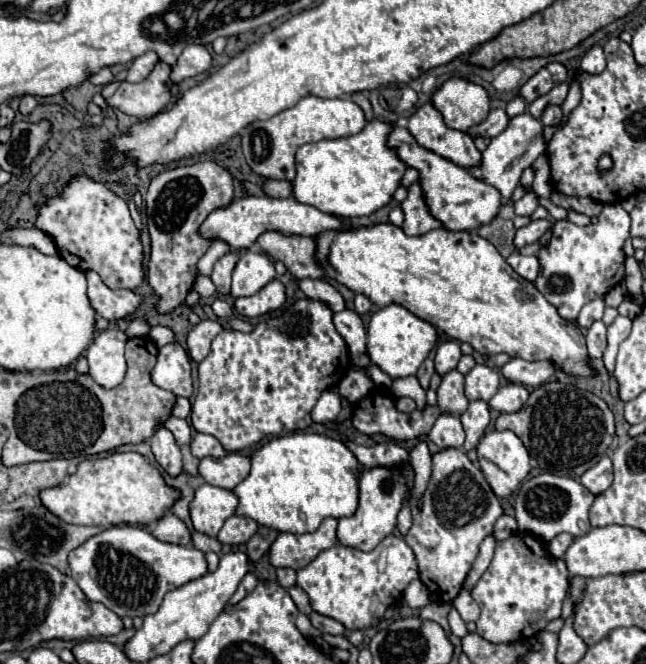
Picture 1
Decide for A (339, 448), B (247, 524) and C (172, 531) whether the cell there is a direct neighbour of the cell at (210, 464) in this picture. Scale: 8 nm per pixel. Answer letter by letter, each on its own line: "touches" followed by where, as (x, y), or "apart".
A: touches (247, 474)
B: apart
C: apart

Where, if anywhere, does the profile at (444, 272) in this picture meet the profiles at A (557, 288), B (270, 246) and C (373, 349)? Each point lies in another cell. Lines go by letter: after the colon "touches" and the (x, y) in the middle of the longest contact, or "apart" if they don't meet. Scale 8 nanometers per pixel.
A: touches (551, 304)
B: touches (317, 260)
C: touches (411, 313)

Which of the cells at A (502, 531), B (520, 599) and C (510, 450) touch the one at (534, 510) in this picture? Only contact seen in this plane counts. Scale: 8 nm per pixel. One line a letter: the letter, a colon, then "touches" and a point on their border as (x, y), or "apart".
A: touches (515, 521)
B: touches (533, 535)
C: touches (518, 486)

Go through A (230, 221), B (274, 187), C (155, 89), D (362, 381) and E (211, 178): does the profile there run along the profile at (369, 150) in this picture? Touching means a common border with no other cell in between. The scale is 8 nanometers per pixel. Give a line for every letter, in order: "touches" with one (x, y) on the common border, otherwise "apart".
A: touches (314, 207)
B: touches (291, 189)
C: apart
D: apart
E: apart

